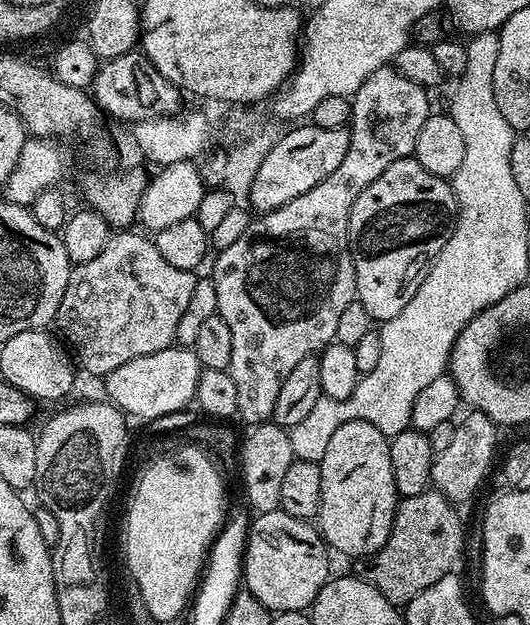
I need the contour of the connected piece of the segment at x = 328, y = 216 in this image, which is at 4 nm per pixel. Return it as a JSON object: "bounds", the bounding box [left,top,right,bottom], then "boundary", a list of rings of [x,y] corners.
{"bounds":[210,65,430,425],"boundary":[[[389,65],[370,73],[370,77],[366,77],[366,81],[362,81],[356,94],[351,96],[350,149],[346,153],[346,157],[342,157],[342,165],[338,165],[338,169],[334,169],[334,173],[330,173],[330,177],[326,177],[326,181],[318,181],[318,185],[314,185],[314,189],[310,189],[310,193],[302,193],[302,197],[294,197],[294,201],[290,201],[273,211],[263,212],[259,217],[253,218],[246,233],[242,233],[242,237],[238,237],[238,241],[234,241],[234,245],[222,249],[215,256],[217,258],[216,264],[212,267],[210,278],[214,285],[214,293],[218,293],[216,314],[222,317],[222,321],[226,321],[226,326],[230,328],[230,342],[234,344],[230,349],[230,365],[227,372],[230,377],[234,377],[234,389],[238,389],[236,415],[239,418],[244,418],[248,425],[269,422],[274,409],[274,401],[278,401],[278,392],[282,389],[284,379],[290,377],[290,369],[294,369],[294,365],[298,365],[298,361],[302,361],[302,357],[316,355],[335,340],[342,309],[346,309],[346,305],[350,305],[356,299],[356,270],[354,269],[352,252],[348,249],[350,209],[354,209],[354,201],[358,201],[358,193],[362,193],[362,189],[366,189],[366,185],[378,181],[378,177],[382,177],[382,173],[386,173],[386,169],[390,169],[390,165],[394,165],[394,161],[402,161],[415,152],[418,135],[430,114],[428,95],[429,92],[425,88],[410,81],[410,77],[406,77],[396,70],[395,66]]]}

